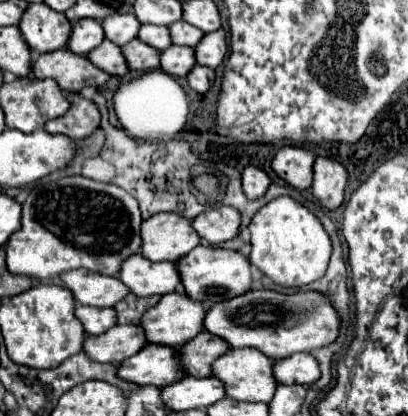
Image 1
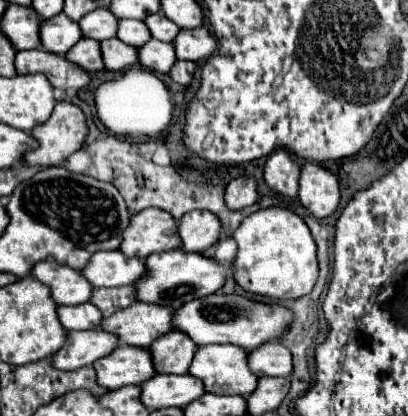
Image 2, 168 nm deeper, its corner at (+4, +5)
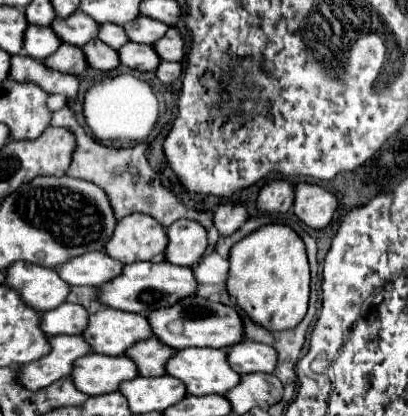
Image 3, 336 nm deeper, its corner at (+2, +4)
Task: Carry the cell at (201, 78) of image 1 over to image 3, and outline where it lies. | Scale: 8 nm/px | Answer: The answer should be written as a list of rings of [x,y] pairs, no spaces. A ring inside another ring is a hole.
[[[159,62],[155,74],[163,84],[171,84],[181,76],[181,64],[179,62]]]

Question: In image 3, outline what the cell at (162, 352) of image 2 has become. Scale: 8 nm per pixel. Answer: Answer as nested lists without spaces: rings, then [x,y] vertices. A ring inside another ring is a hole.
[[[149,336],[145,342],[137,342],[137,346],[131,346],[125,352],[127,358],[133,358],[133,362],[137,362],[137,372],[141,376],[163,376],[165,362],[169,360],[171,354],[173,350],[157,342],[157,338],[153,336]]]

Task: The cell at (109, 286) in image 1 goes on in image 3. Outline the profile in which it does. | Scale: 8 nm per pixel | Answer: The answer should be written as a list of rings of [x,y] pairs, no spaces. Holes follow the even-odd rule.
[[[13,262],[13,266],[5,270],[3,284],[17,290],[21,300],[37,312],[57,308],[69,294],[69,284],[65,284],[53,268],[29,262]]]

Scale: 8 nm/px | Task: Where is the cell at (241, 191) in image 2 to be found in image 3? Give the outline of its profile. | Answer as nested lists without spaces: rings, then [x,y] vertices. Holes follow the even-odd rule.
[[[219,204],[213,216],[213,226],[221,236],[231,236],[247,220],[247,210],[241,204]]]

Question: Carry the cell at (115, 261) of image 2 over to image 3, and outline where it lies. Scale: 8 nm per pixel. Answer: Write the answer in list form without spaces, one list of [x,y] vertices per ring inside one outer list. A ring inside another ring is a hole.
[[[89,252],[59,266],[57,274],[71,286],[99,286],[113,280],[121,270],[123,264],[109,258],[105,252]]]

